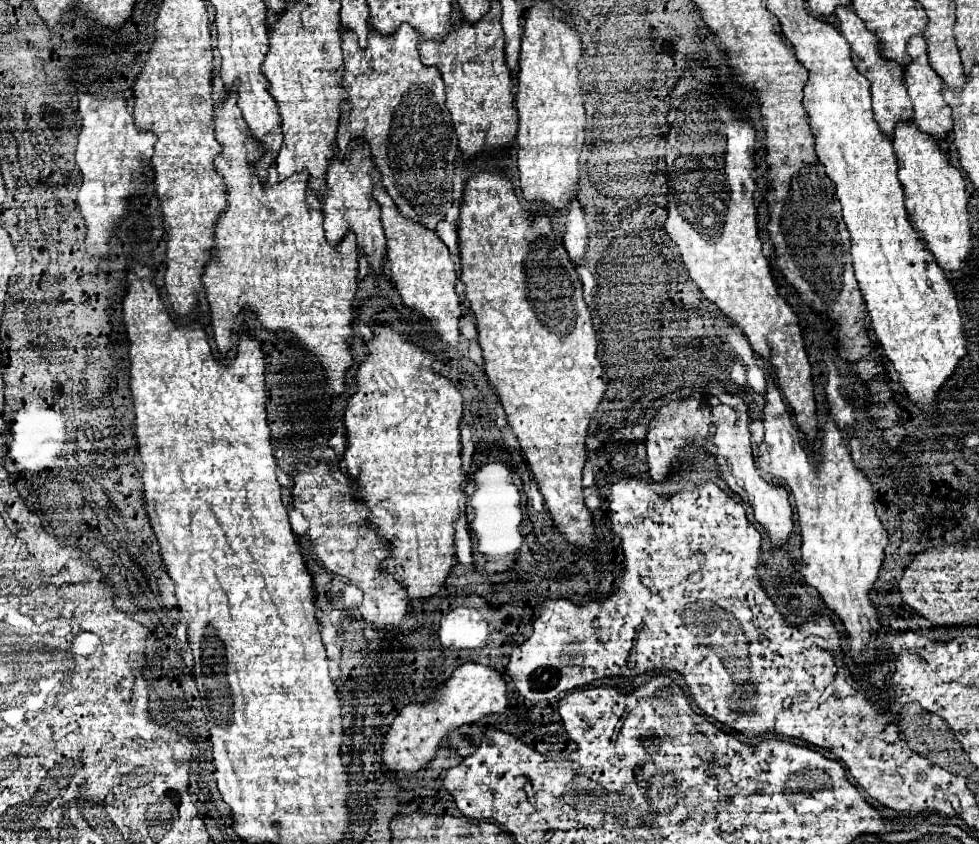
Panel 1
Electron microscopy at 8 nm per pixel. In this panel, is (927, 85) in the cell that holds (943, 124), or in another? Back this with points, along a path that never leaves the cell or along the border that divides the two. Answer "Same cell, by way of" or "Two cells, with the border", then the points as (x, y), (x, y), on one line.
Same cell, by way of (932, 105)

